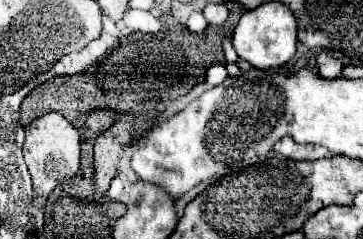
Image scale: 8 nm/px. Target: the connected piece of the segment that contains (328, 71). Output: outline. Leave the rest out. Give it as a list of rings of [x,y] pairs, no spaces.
[[[324,51],[316,55],[316,61],[318,61],[318,71],[320,71],[320,75],[326,77],[326,79],[340,77],[340,73],[342,73],[342,69],[344,69],[344,63],[342,63],[342,61],[338,61],[336,57],[332,57],[332,55],[324,53]]]

